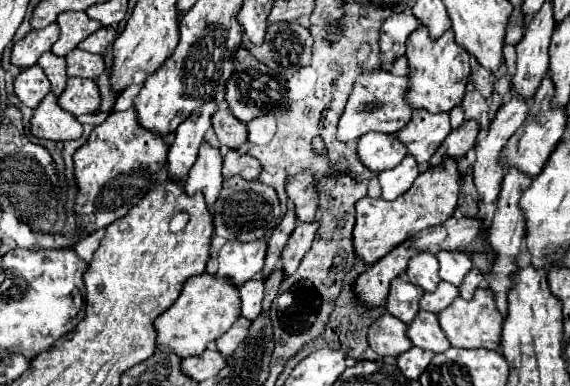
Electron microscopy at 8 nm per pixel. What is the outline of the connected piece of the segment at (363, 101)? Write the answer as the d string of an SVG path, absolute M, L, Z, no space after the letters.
M386 70L360 74L354 82L346 108L340 116L336 138L340 142L350 142L350 140L358 140L362 134L370 130L382 132L382 134L396 134L398 130L402 130L412 118L412 110L410 106L406 106L406 100L404 100L406 86L408 86L408 76L394 76Z

